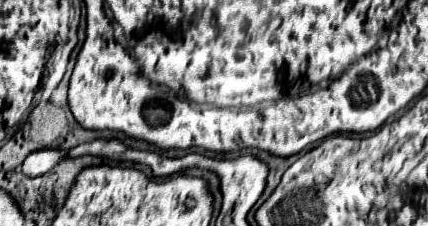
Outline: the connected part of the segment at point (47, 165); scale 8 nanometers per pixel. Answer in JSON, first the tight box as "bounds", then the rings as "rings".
{"bounds":[23,149,69,177],"rings":[[[39,149],[39,151],[33,151],[33,153],[27,155],[27,159],[23,163],[23,173],[27,177],[45,175],[55,165],[59,165],[59,161],[63,161],[67,157],[69,157],[69,153],[63,153],[59,149]]]}

